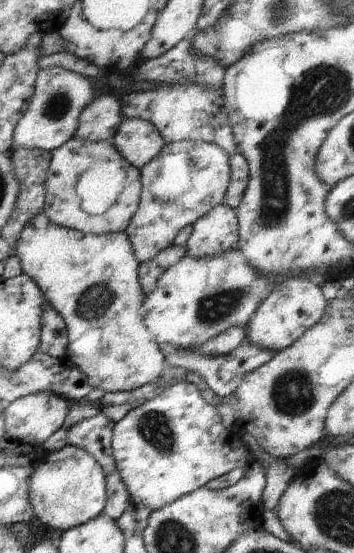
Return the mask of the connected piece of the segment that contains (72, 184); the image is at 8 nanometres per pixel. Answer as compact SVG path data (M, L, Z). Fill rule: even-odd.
M70 138L52 152L48 173L46 174L43 212L52 223L71 230L78 230L85 234L99 236L109 233L126 233L128 224L134 212L138 209L138 202L142 193L140 174L140 170L128 163L111 142L89 142L78 138ZM78 189L90 189L90 191L98 189L98 193L106 193L108 201L106 201L106 197L102 201L102 205L108 203L106 211L100 213L100 215L86 213L82 209L82 199L78 197Z

